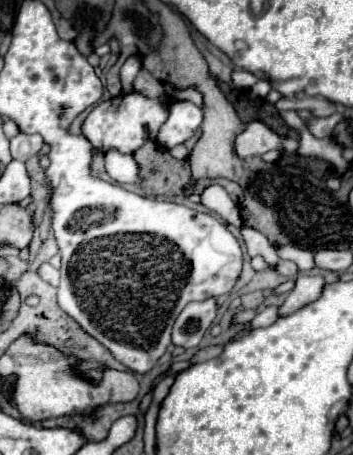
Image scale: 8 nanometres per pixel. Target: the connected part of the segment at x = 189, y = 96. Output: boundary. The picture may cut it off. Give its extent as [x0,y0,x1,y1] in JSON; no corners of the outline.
[165,83,203,107]

